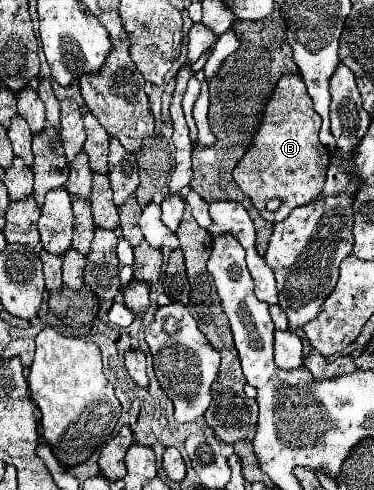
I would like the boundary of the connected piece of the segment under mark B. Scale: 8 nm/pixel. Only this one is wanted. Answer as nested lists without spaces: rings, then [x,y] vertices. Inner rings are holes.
[[[284,74],[264,106],[260,128],[256,130],[250,148],[232,172],[236,184],[252,200],[264,220],[284,220],[296,206],[304,206],[322,194],[330,152],[320,144],[318,130],[320,116],[312,108],[312,100],[306,94],[300,74]],[[272,198],[280,198],[282,202],[276,212],[266,210],[266,202]]]

